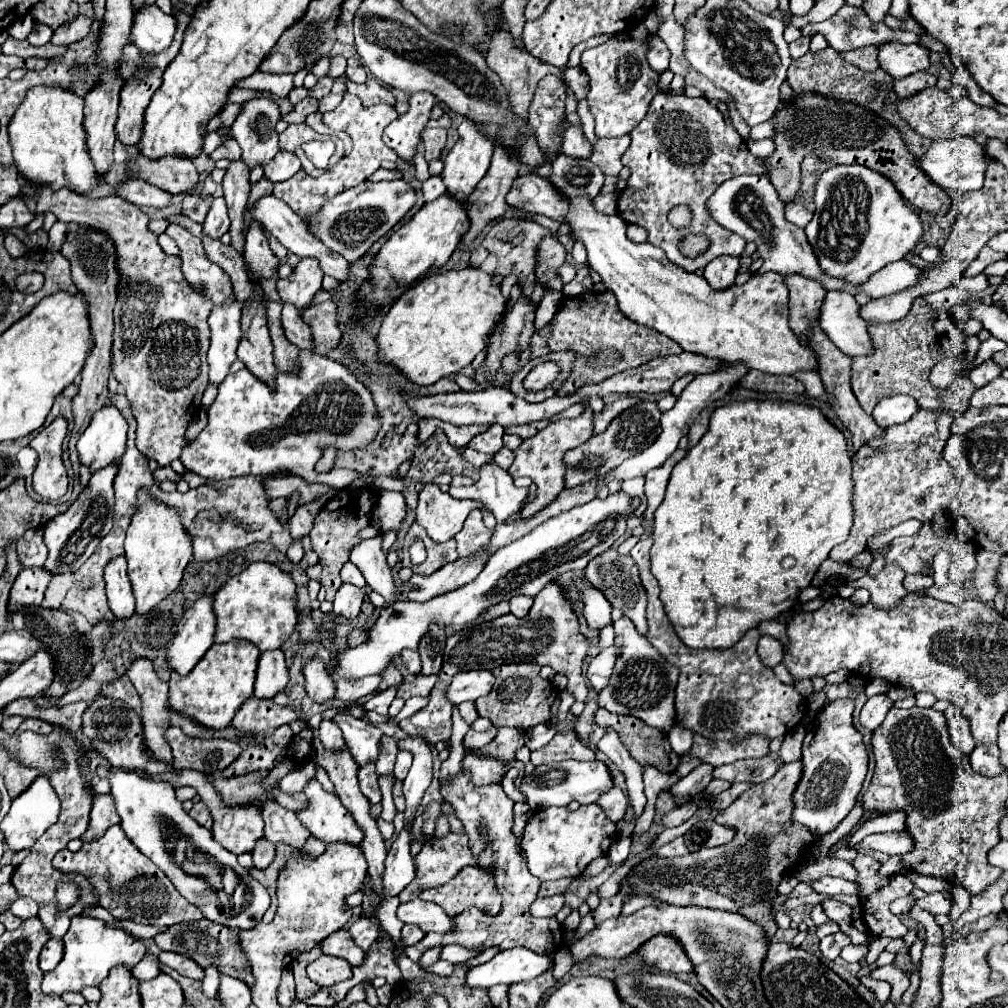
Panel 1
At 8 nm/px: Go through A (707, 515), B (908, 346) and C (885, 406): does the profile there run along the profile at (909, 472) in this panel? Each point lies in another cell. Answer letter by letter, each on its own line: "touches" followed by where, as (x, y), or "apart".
A: touches (852, 506)
B: touches (938, 407)
C: touches (903, 422)

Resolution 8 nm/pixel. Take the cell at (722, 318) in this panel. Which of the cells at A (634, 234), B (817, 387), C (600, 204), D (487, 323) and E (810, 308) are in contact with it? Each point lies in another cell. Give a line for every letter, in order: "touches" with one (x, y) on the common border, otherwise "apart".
A: touches (631, 239)
B: touches (804, 371)
C: touches (600, 211)
D: apart
E: touches (789, 314)

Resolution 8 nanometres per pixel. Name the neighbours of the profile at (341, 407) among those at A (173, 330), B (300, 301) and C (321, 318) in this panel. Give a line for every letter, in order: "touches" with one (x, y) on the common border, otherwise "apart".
A: touches (184, 449)
B: apart
C: touches (319, 353)

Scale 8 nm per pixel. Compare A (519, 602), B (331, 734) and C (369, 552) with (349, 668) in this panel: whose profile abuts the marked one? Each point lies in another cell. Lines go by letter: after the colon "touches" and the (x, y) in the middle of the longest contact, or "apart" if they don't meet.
A: touches (521, 594)
B: apart
C: touches (393, 602)

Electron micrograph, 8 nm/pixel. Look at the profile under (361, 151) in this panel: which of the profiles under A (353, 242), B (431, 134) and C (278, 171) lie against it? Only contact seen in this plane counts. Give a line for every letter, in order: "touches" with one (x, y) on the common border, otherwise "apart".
A: touches (335, 196)
B: apart
C: touches (287, 178)

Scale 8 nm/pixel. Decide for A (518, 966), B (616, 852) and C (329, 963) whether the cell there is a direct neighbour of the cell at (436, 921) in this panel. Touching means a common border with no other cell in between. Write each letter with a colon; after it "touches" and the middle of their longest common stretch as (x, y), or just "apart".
A: apart
B: apart
C: apart

